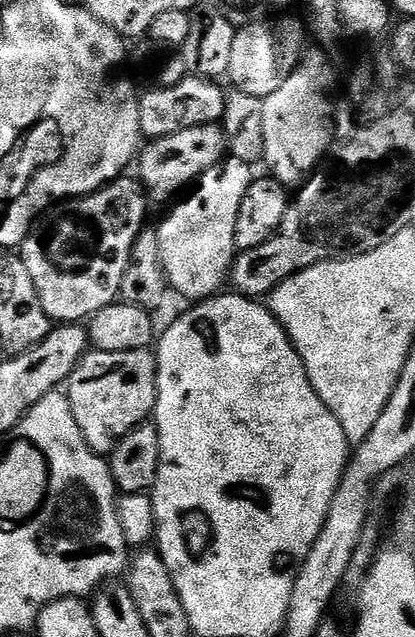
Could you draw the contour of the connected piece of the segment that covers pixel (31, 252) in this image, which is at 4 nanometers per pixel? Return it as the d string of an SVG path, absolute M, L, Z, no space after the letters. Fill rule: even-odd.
M128 176L117 177L110 184L103 185L96 193L88 193L85 197L53 205L39 228L33 227L28 232L28 238L18 246L22 263L26 263L30 279L34 279L34 291L38 291L42 311L46 311L49 321L80 323L119 298L122 275L126 275L126 267L130 263L130 251L141 229L145 228L144 216L148 213L148 205L150 206L144 186L135 176Z

